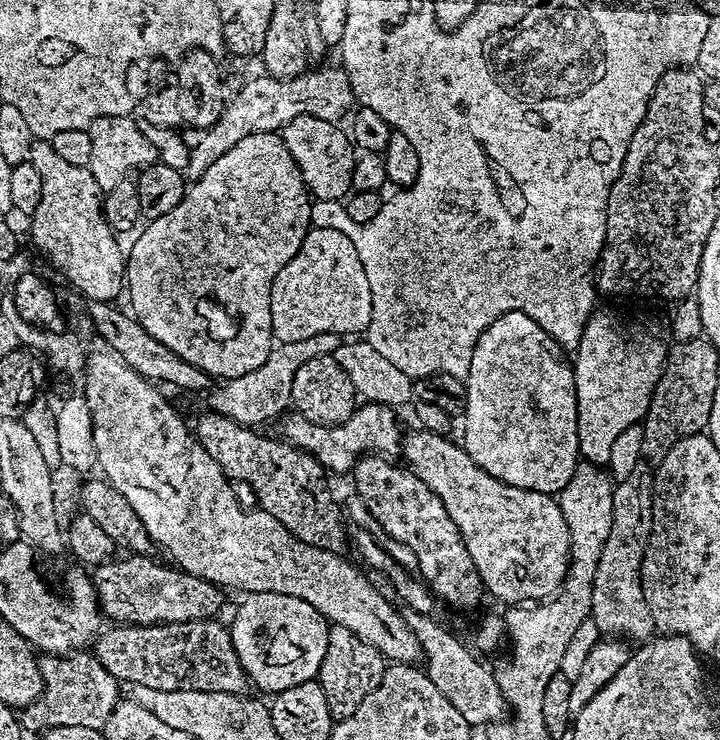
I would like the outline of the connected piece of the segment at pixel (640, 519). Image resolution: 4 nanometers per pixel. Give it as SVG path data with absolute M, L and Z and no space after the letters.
M643 467L636 468L630 478L619 481L613 487L614 510L610 518L610 534L606 538L606 546L602 546L598 570L594 570L591 623L596 623L597 630L605 637L619 638L625 642L647 641L656 628L640 581L642 558L646 554L654 522L653 473L644 471Z

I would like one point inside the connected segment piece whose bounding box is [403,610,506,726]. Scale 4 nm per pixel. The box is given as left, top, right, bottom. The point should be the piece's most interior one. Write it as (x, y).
(471, 687)

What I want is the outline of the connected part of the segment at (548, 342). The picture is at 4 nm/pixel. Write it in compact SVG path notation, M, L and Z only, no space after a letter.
M521 312L502 314L478 338L466 377L468 401L462 415L462 447L486 474L531 492L559 494L570 482L581 459L578 442L578 402L572 364L560 357L560 344L543 324Z

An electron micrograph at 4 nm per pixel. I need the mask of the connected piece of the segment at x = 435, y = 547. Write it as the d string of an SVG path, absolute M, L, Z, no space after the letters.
M369 454L361 456L352 468L350 479L356 487L355 495L374 514L378 522L380 532L388 535L389 541L397 544L405 544L414 550L418 558L418 576L428 585L437 601L449 604L452 608L472 608L483 596L486 596L484 584L480 581L478 570L474 566L474 558L470 558L470 550L466 550L466 542L454 522L454 518L446 512L446 506L442 504L442 498L422 482L407 467L399 468L396 464L391 464L389 457L384 454Z

